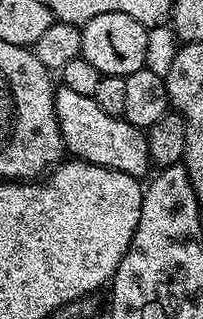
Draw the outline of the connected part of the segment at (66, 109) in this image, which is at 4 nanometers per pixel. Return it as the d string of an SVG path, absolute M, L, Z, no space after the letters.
M63 87L55 90L56 123L64 140L64 148L77 161L89 161L98 167L110 167L137 179L150 169L148 139L145 130L134 127L123 117L106 115L92 97L78 95Z

